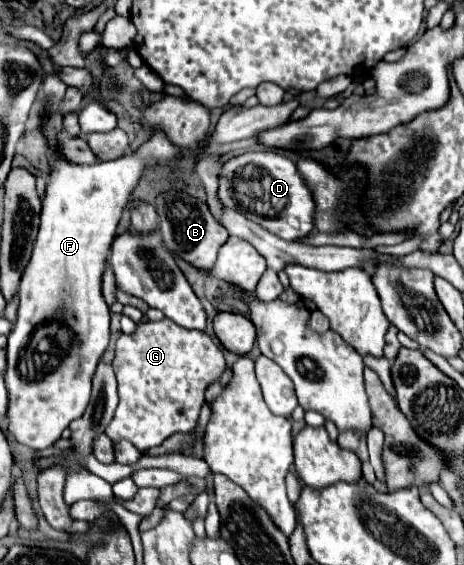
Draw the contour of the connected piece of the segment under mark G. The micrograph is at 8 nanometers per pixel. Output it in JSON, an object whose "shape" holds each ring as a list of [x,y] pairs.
{"shape":[[[166,318],[138,324],[138,330],[130,336],[122,334],[116,342],[112,368],[118,378],[120,404],[106,436],[112,442],[128,440],[144,452],[160,446],[174,432],[196,428],[204,392],[224,374],[226,360],[220,346],[204,330],[188,330]]]}

